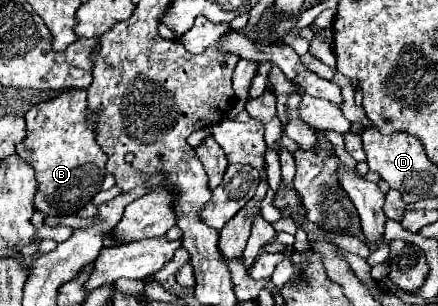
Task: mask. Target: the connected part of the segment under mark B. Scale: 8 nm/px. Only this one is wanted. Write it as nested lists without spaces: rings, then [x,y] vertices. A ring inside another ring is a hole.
[[[68,90],[48,102],[40,102],[26,112],[26,138],[16,146],[16,154],[28,162],[38,180],[34,198],[36,210],[46,216],[76,214],[100,190],[106,176],[106,156],[94,140],[94,130],[86,122],[86,90]]]

